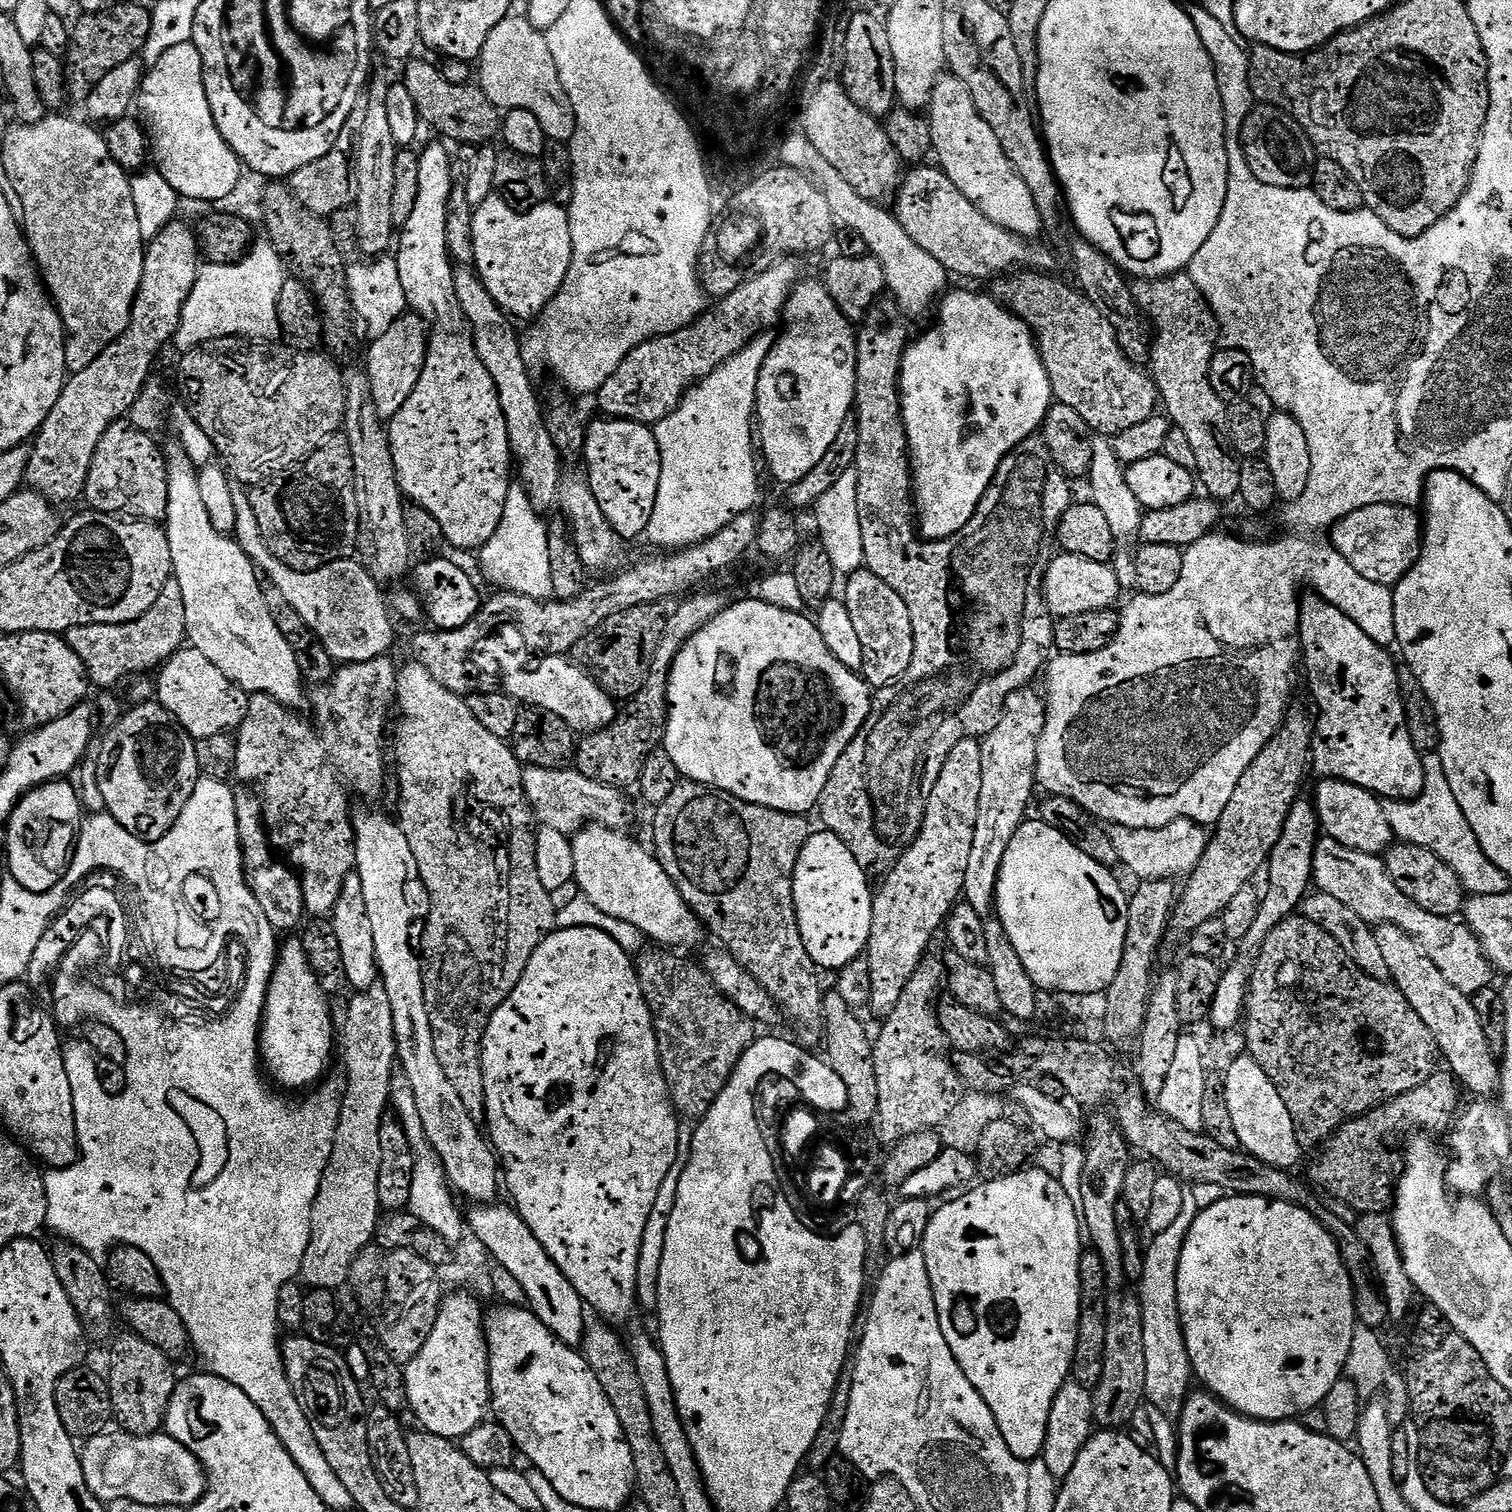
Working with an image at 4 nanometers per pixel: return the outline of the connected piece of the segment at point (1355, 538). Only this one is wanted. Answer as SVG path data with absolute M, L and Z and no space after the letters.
M1409 505L1362 506L1332 525L1330 539L1338 554L1342 554L1342 558L1362 574L1362 578L1370 578L1370 582L1392 588L1420 557L1423 523L1419 513Z

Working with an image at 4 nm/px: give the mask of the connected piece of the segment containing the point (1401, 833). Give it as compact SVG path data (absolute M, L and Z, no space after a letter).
M1439 751L1427 753L1423 762L1424 789L1420 796L1415 800L1383 801L1386 820L1395 839L1405 844L1417 844L1438 854L1438 858L1458 874L1465 893L1472 896L1498 894L1502 891L1501 885L1491 884L1491 880L1501 879L1502 873L1488 861L1482 846L1478 846L1478 838L1474 838L1474 830L1470 830L1470 822L1466 822L1462 806L1458 806L1458 798L1454 798L1454 790L1450 790L1450 782L1446 782L1446 770L1442 770Z

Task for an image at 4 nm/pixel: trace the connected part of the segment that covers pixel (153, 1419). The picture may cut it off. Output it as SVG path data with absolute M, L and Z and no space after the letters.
M125 1331L123 1335L112 1344L112 1361L108 1364L108 1372L106 1371L108 1389L112 1399L112 1415L115 1423L123 1431L129 1432L131 1436L154 1436L164 1428L168 1403L178 1383L178 1375L176 1376L175 1370L172 1369L175 1368L174 1361L166 1354L162 1354L158 1346L150 1346L150 1342L138 1338L135 1332Z

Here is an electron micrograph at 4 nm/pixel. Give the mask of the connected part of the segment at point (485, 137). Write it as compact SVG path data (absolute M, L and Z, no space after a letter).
M413 58L405 63L402 82L416 105L421 121L428 127L432 126L438 133L452 140L454 144L489 143L502 126L500 110L493 106L479 85L468 83L452 84L443 76L441 69L421 58Z

